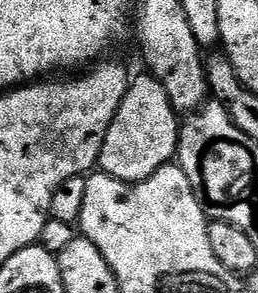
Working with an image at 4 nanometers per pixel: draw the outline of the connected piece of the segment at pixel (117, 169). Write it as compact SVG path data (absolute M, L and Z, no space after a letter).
M149 73L141 74L135 74L131 78L128 93L124 93L124 101L120 101L120 109L116 109L112 125L108 125L108 133L104 137L98 158L101 174L111 175L125 183L139 183L152 177L152 173L167 166L178 154L179 112L175 111L172 101L168 101L168 93L164 93L164 85L160 85L160 81L156 81Z

